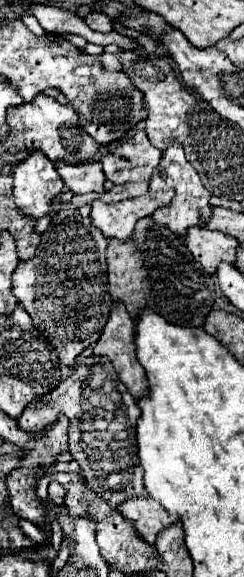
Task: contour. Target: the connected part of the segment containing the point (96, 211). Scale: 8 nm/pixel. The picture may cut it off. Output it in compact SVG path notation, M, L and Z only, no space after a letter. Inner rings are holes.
M172 189L166 191L146 191L144 195L118 201L118 203L104 203L100 199L92 201L92 223L104 233L104 237L114 239L130 239L134 225L138 219L152 215L160 205L168 203L174 197Z

